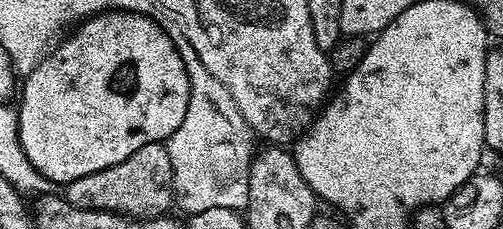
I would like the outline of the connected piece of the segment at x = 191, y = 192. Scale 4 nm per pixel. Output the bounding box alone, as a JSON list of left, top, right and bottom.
[162,17,254,213]

